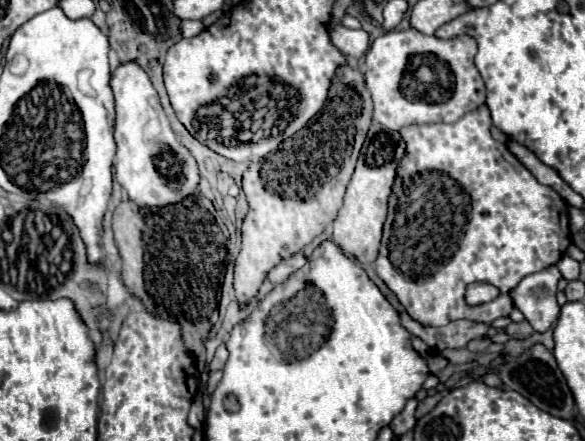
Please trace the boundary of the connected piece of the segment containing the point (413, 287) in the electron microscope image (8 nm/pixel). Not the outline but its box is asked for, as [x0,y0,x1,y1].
[375,104,569,326]

